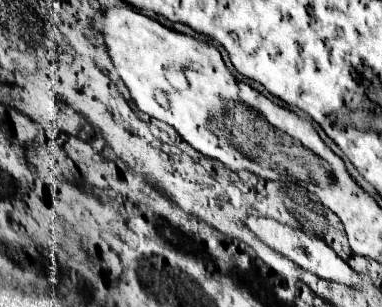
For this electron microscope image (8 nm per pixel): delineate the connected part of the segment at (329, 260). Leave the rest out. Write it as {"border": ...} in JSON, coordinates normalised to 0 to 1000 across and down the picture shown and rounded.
{"border":[[[647,700],[641,713],[641,733],[688,785],[699,792],[709,811],[730,818],[736,831],[757,837],[762,850],[772,850],[783,870],[793,870],[798,883],[830,896],[830,902],[846,902],[846,909],[861,909],[861,915],[882,915],[882,922],[898,922],[908,935],[945,935],[945,902],[830,765],[798,765],[788,746],[767,746],[757,733],[741,733],[720,713],[704,713],[704,707],[668,707],[668,700]]]}

